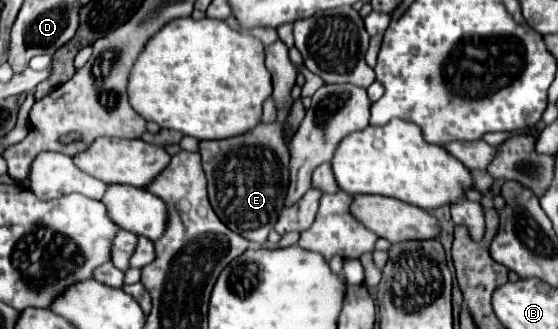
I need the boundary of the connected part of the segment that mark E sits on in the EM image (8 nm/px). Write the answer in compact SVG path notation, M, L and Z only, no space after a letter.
M258 123L252 131L232 139L202 141L200 155L208 179L208 197L220 221L244 239L262 245L286 199L290 151L282 135L282 125Z

